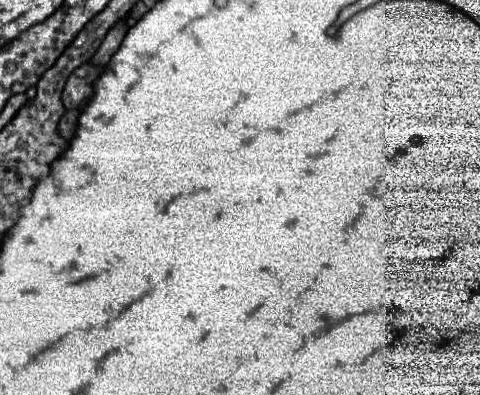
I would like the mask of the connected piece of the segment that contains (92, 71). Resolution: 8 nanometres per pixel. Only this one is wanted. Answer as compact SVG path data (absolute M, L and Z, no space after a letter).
M83 63L81 67L77 67L67 83L65 83L65 91L63 91L63 105L67 109L77 109L81 107L93 93L93 81L97 81L101 77L101 73L105 71L105 67L97 67L93 63Z

